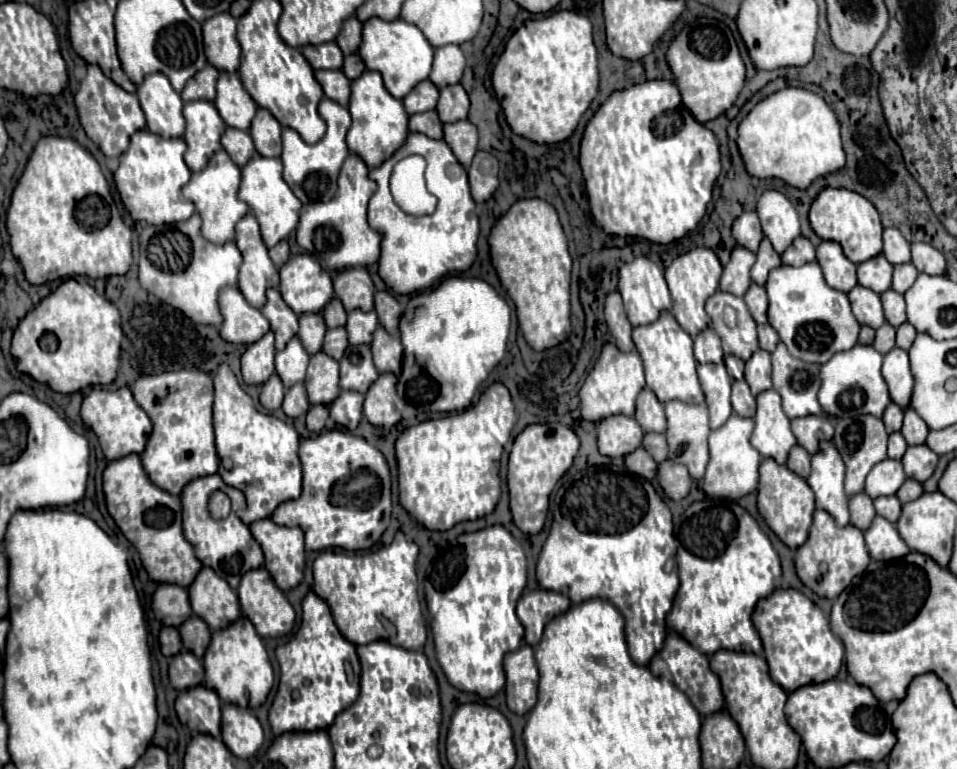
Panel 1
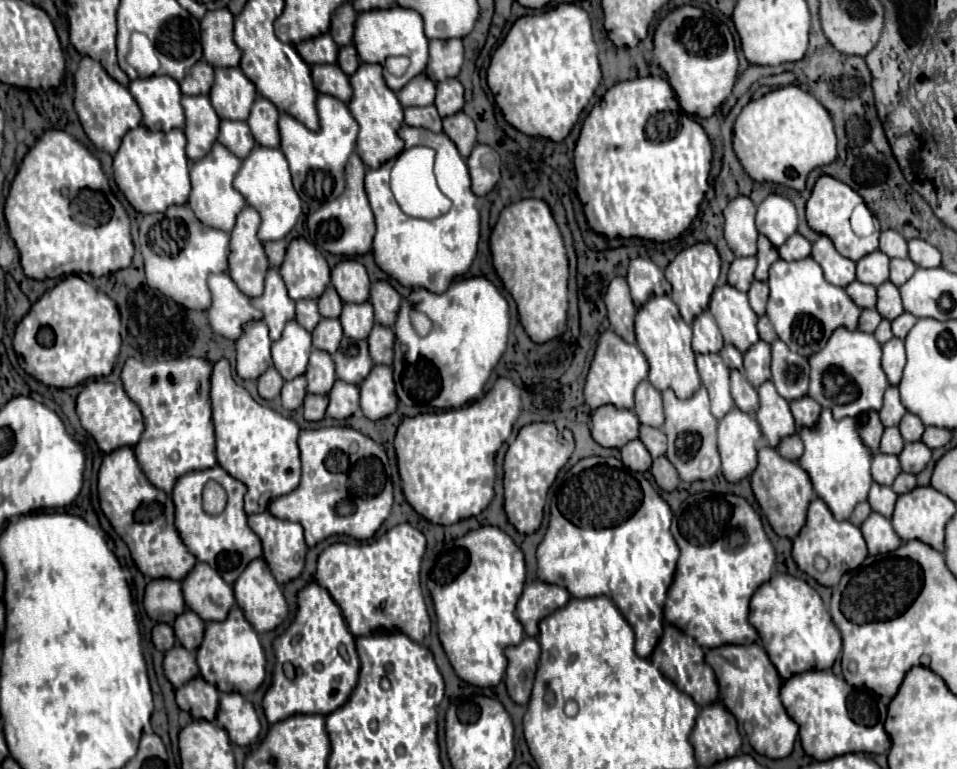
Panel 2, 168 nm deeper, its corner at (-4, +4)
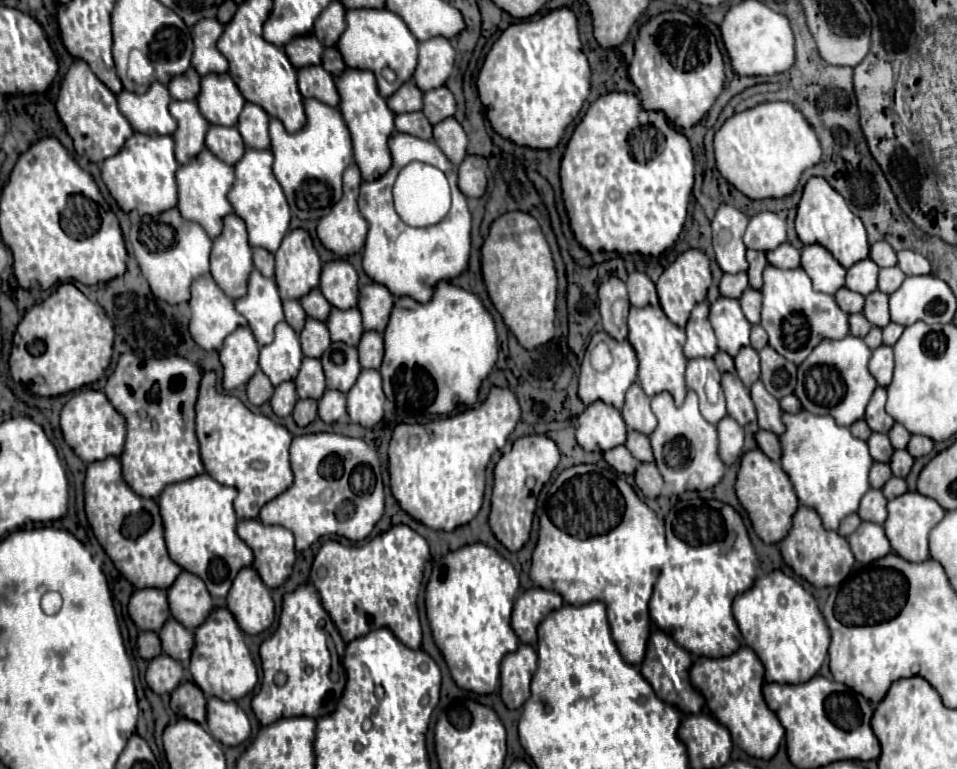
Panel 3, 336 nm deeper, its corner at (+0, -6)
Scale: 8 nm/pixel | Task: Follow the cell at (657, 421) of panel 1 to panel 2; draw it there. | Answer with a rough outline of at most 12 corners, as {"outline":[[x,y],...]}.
{"outline":[[648,380],[636,388],[634,412],[646,426],[664,424],[662,394]]}

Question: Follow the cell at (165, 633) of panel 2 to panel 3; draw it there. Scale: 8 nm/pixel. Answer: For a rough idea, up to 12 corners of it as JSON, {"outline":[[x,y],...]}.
{"outline":[[138,634],[138,654],[152,660],[162,654],[158,634]]}

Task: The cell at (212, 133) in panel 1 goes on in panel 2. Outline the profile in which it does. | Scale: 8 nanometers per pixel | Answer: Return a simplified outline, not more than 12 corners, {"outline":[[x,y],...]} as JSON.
{"outline":[[182,96],[186,156],[198,160],[216,142],[220,118],[208,96]]}

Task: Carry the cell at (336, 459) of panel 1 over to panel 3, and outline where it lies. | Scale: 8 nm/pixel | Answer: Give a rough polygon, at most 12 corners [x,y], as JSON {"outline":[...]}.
{"outline":[[292,440],[294,484],[260,510],[298,552],[360,542],[384,514],[374,448]]}

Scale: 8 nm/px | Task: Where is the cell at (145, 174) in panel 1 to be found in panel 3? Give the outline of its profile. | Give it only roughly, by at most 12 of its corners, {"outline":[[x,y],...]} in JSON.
{"outline":[[134,132],[102,164],[124,212],[178,204],[172,136]]}

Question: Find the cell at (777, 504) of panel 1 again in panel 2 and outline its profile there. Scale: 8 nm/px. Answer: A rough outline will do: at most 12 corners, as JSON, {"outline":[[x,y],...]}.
{"outline":[[758,450],[750,484],[778,536],[794,540],[814,496],[808,474]]}

